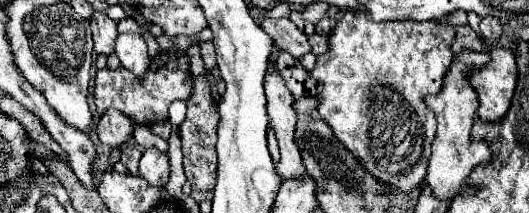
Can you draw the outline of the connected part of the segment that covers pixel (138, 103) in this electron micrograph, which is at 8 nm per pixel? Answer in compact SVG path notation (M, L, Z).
M171 50L161 54L157 60L151 62L149 70L136 81L132 73L122 66L115 70L103 68L97 70L95 76L95 104L97 112L105 114L109 108L115 108L129 116L135 124L153 124L163 122L169 118L167 108L173 100L187 100L191 92L191 72L189 72L189 58L183 50Z

